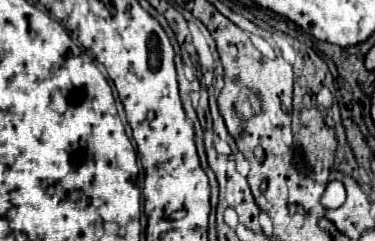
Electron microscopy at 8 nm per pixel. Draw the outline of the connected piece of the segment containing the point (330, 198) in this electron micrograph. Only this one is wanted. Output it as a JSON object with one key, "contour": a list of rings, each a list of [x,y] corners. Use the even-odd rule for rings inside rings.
{"contour":[[[334,180],[334,182],[328,182],[326,186],[326,192],[322,196],[322,206],[340,206],[346,198],[346,192],[344,192],[344,184]]]}

